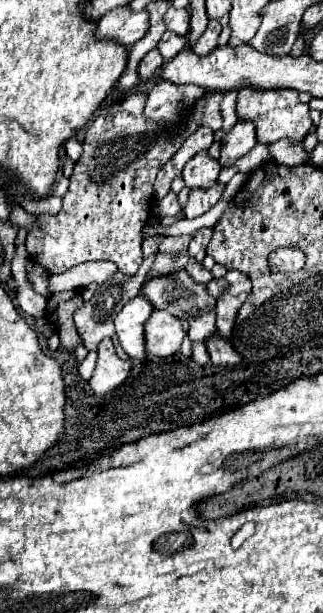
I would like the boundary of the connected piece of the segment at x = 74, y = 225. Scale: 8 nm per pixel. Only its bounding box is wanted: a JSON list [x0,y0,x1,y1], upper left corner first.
[27,93,205,277]

